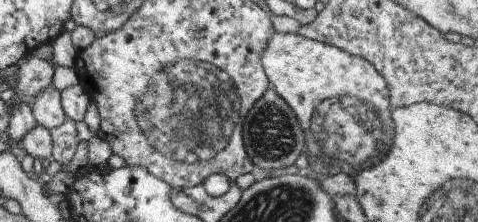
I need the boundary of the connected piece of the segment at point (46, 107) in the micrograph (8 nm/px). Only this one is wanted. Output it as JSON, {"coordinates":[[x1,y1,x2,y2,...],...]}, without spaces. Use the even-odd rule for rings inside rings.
{"coordinates":[[49,85,36,94,32,101,32,117,38,127,44,127,46,131,52,131,64,123,65,113,60,103,59,88]]}

